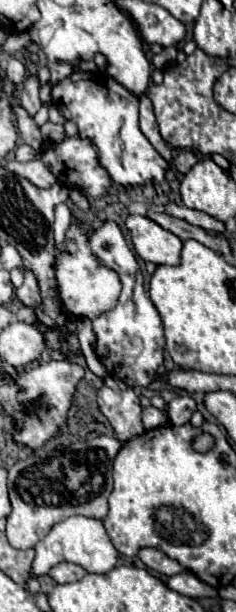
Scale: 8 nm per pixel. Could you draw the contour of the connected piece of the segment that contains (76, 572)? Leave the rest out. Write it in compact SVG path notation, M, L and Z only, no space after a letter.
M63 562L63 564L59 564L57 568L53 568L49 574L51 574L51 578L53 578L55 582L67 584L67 582L77 582L77 580L81 580L87 572L85 572L81 566L77 566L77 564Z

